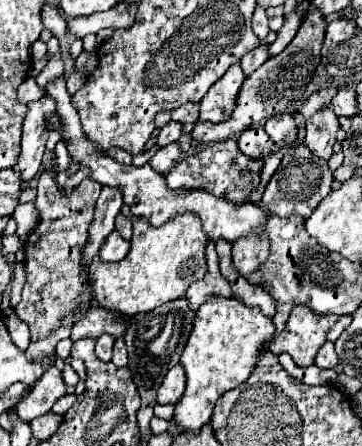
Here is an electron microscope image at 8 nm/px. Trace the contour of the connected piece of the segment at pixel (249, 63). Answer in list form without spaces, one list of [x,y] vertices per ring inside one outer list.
[[[258,45],[258,47],[252,49],[250,53],[246,53],[246,55],[240,59],[240,65],[242,65],[244,75],[246,75],[246,73],[252,73],[254,69],[258,69],[268,57],[270,57],[270,55],[268,55],[268,45]]]

